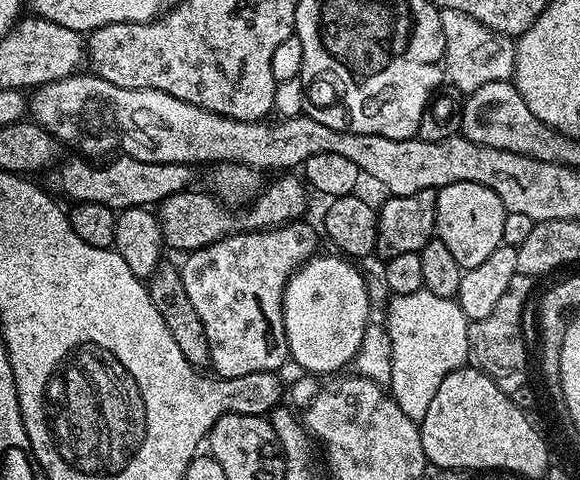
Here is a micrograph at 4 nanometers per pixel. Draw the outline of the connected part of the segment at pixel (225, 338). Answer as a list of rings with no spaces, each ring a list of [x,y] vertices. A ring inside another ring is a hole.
[[[298,220],[298,221],[294,221],[294,222],[289,222],[289,223],[285,223],[283,226],[277,226],[277,227],[273,227],[273,228],[267,229],[267,230],[244,230],[240,233],[230,234],[230,235],[228,235],[227,238],[219,239],[215,243],[211,243],[207,247],[205,247],[201,250],[192,250],[192,251],[190,251],[190,253],[188,253],[186,255],[186,257],[184,257],[187,259],[185,259],[183,262],[183,271],[181,271],[181,277],[182,277],[182,280],[184,282],[186,295],[189,296],[190,303],[193,304],[194,311],[196,311],[197,315],[199,315],[200,322],[202,323],[202,327],[205,328],[206,339],[209,342],[209,352],[211,353],[211,360],[210,360],[210,365],[209,365],[210,369],[211,370],[215,369],[216,372],[219,373],[216,375],[218,375],[218,377],[220,379],[236,378],[237,376],[249,376],[249,372],[269,372],[270,370],[278,372],[282,366],[282,362],[289,358],[289,355],[287,352],[287,341],[285,340],[285,324],[283,323],[283,290],[286,288],[287,281],[289,281],[292,274],[295,273],[296,269],[298,267],[302,266],[303,263],[305,263],[309,259],[311,259],[312,256],[316,253],[315,245],[318,244],[319,238],[320,238],[320,235],[317,233],[317,230],[316,230],[317,235],[315,235],[314,228],[311,227],[310,224],[305,222],[305,221],[306,220]]]

